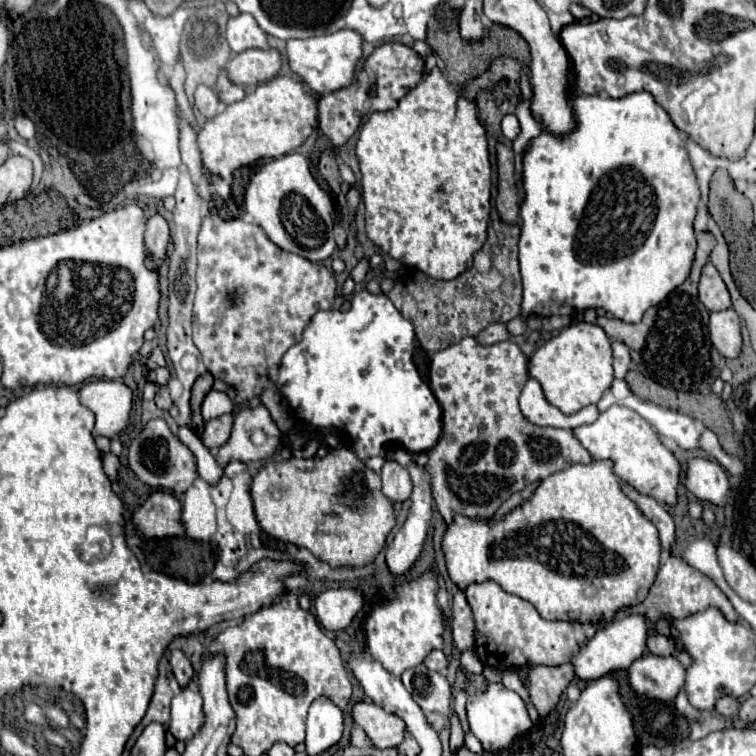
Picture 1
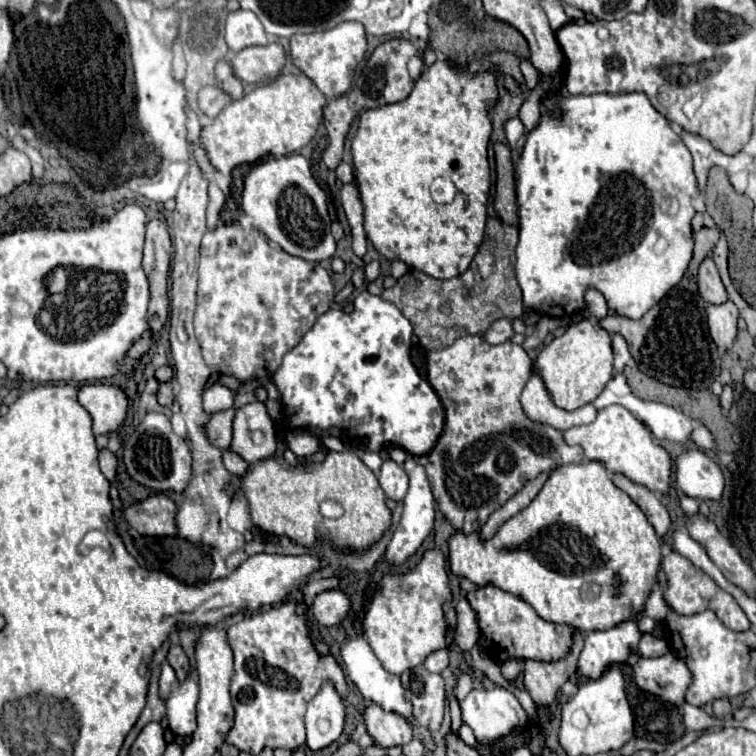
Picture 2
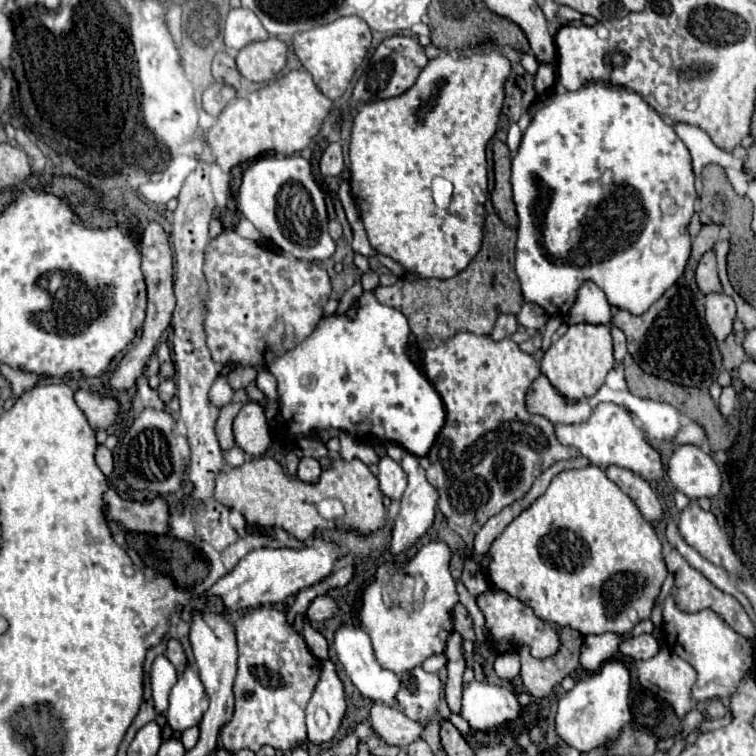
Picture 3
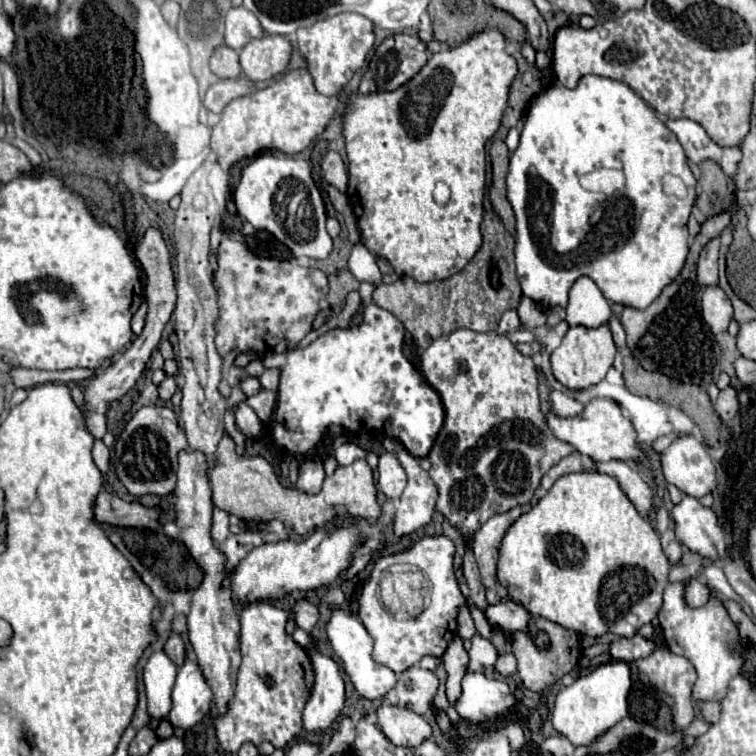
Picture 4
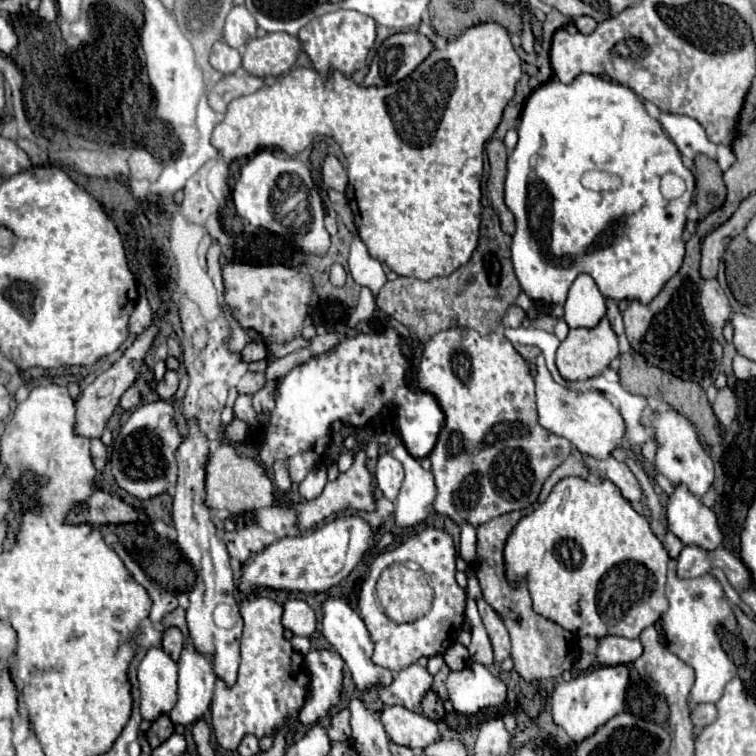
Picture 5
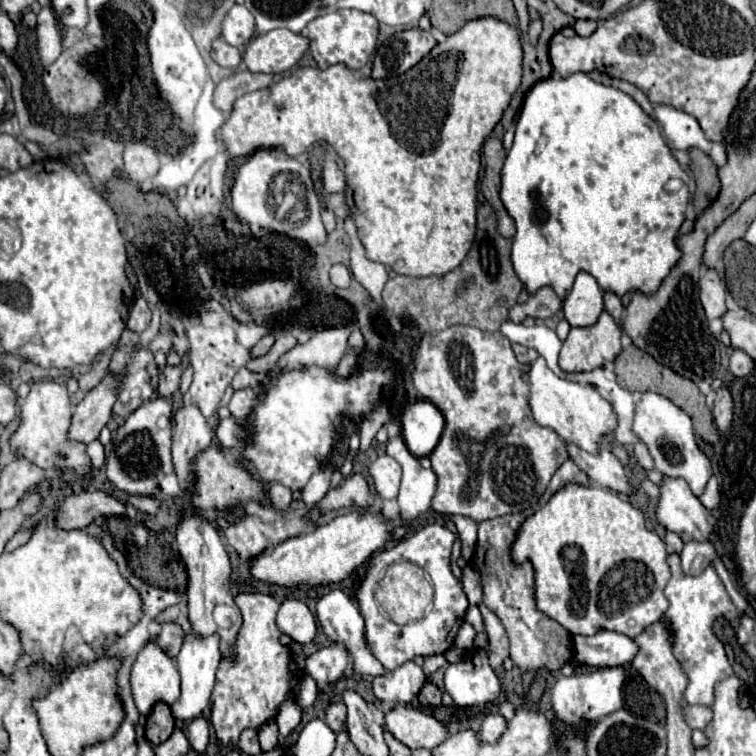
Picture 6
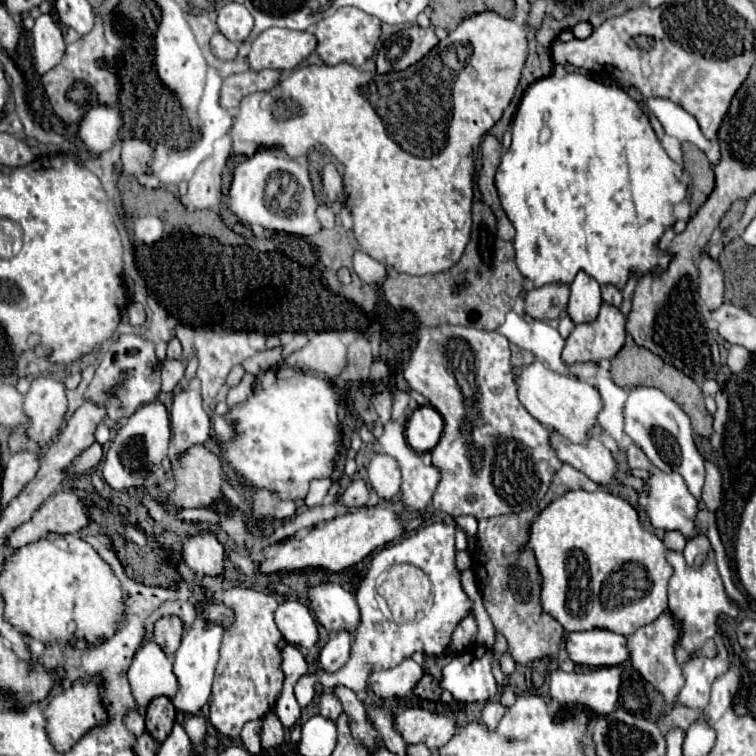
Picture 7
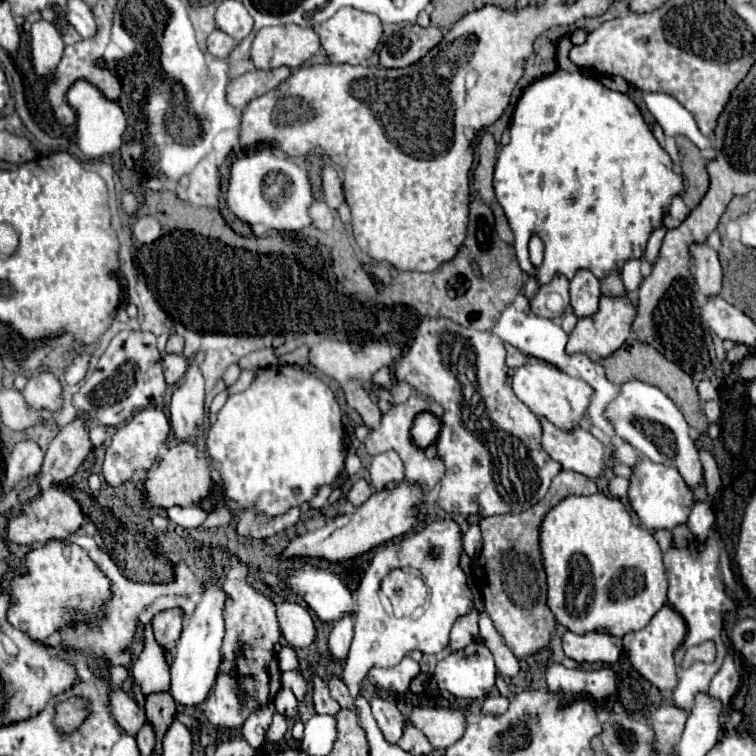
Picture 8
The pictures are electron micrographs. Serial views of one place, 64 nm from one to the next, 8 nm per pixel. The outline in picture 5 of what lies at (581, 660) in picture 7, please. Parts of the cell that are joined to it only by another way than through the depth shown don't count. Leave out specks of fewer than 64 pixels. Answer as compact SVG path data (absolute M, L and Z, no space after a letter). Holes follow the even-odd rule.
M606 636L600 640L600 646L596 650L596 658L600 664L616 666L616 664L630 664L638 656L642 656L644 646L638 638L628 640L622 636Z

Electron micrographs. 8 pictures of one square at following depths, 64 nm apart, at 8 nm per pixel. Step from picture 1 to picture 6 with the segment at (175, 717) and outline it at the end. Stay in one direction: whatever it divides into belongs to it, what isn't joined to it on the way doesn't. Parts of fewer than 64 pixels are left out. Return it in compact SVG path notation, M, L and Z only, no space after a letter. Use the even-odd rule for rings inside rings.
M194 634L186 636L182 650L176 658L178 662L178 672L180 672L180 680L182 680L182 694L176 700L176 704L172 706L172 716L176 720L194 720L202 714L204 708L208 708L210 704L210 694L214 688L214 674L216 668L220 664L220 650L218 650L218 636L208 636L208 638L198 638Z

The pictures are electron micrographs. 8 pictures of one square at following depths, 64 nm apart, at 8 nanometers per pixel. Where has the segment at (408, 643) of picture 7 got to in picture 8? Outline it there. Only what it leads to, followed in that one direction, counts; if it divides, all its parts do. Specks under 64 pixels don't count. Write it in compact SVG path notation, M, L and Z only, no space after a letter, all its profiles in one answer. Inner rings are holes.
M454 520L432 522L430 526L416 534L410 534L396 542L388 542L382 548L378 548L356 590L358 608L354 614L356 616L354 638L350 654L340 674L340 680L344 680L354 698L360 694L362 682L374 666L390 668L396 666L412 650L420 650L422 654L440 654L448 646L454 622L474 608L474 596L466 586L466 574L458 566L460 552L462 552L460 528ZM392 568L418 570L430 588L427 603L421 609L417 608L413 617L394 618L392 606L385 604L385 595L380 593L380 580Z

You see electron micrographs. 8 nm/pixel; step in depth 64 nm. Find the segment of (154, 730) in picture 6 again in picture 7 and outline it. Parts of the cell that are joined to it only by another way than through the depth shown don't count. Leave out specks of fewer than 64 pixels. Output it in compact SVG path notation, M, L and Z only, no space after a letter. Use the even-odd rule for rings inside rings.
M160 696L154 698L148 704L148 712L146 712L146 730L154 740L164 740L168 736L176 722L177 712L174 708L172 700ZM160 728L168 728L168 730L160 730Z

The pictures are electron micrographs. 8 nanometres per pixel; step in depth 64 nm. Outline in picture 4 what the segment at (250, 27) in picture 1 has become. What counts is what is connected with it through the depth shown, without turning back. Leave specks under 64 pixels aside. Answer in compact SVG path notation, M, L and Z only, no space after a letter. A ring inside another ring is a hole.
M238 6L226 14L226 32L224 32L226 46L240 50L244 48L244 44L248 44L248 40L262 38L262 36L264 30L260 28L260 22L246 8Z

